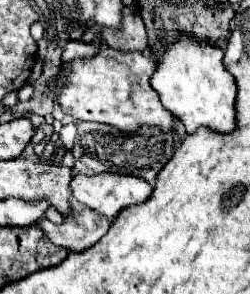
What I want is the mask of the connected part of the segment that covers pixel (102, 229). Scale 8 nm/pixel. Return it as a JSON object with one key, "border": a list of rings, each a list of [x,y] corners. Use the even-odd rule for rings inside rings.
{"border":[[[71,197],[71,215],[65,215],[61,225],[53,225],[47,219],[39,219],[37,223],[51,239],[51,243],[71,253],[79,253],[95,245],[111,225],[111,221],[107,221],[103,215],[87,209],[85,205],[79,205],[79,201],[75,201],[73,197]]]}

